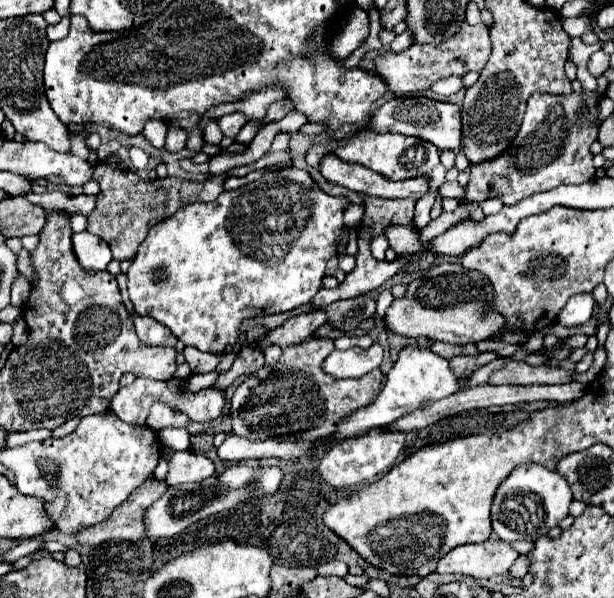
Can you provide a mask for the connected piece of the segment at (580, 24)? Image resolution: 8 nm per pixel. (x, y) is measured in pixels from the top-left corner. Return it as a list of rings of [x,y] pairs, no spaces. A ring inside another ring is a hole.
[[[562,18],[562,28],[566,28],[566,32],[572,38],[580,38],[582,32],[590,32],[592,28],[592,20],[588,18]]]

